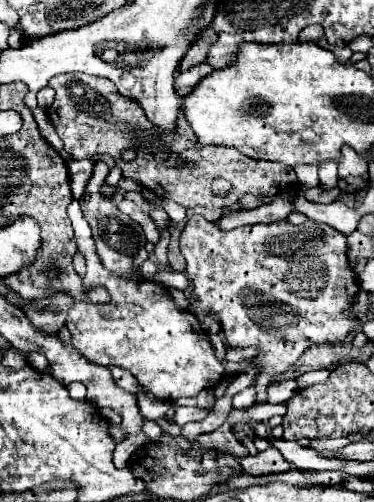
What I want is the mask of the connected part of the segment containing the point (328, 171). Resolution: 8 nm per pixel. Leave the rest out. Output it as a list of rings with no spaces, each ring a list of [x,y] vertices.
[[[323,161],[319,165],[319,185],[325,189],[337,187],[337,163],[335,161]]]

